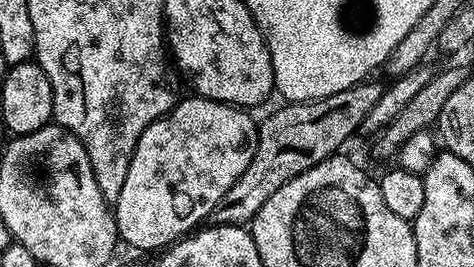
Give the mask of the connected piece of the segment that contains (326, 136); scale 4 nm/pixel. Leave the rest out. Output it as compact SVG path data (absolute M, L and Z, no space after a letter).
M366 80L314 102L285 103L264 120L262 118L257 127L259 142L254 156L239 180L215 206L210 215L211 221L224 226L249 225L266 200L282 188L282 184L337 153L349 136L359 131L362 120L381 99L383 85L372 81Z

